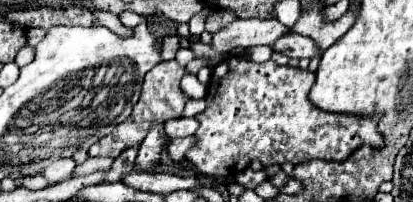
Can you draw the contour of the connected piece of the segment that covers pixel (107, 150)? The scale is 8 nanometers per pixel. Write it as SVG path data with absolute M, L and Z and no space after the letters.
M176 60L156 64L150 72L147 72L142 84L142 94L140 94L138 104L134 106L132 114L128 116L128 120L124 120L122 124L118 124L112 130L112 134L108 134L108 136L100 138L96 144L92 144L90 150L88 150L88 154L90 156L110 156L110 158L118 158L126 148L140 146L152 126L164 124L164 122L172 120L172 118L182 118L184 106L190 100L190 96L186 96L180 90L182 76L184 76L184 68Z

